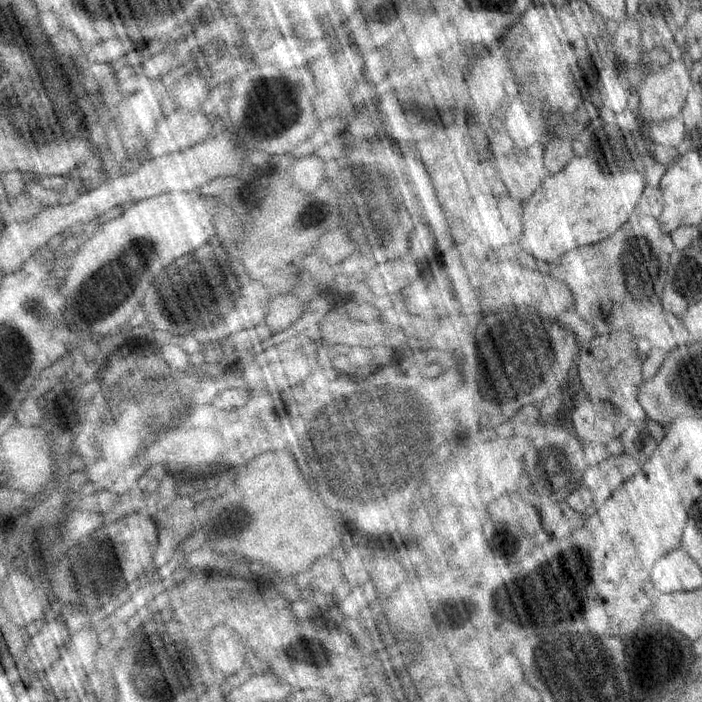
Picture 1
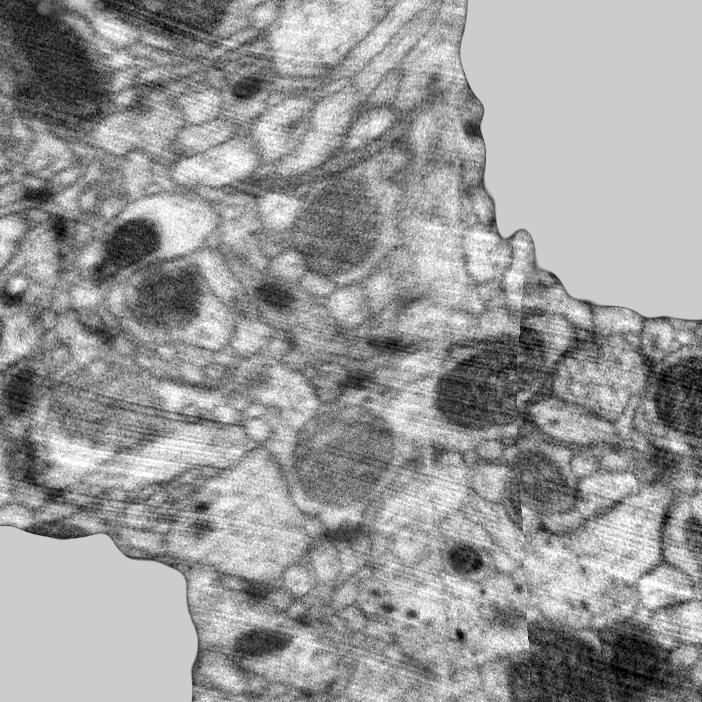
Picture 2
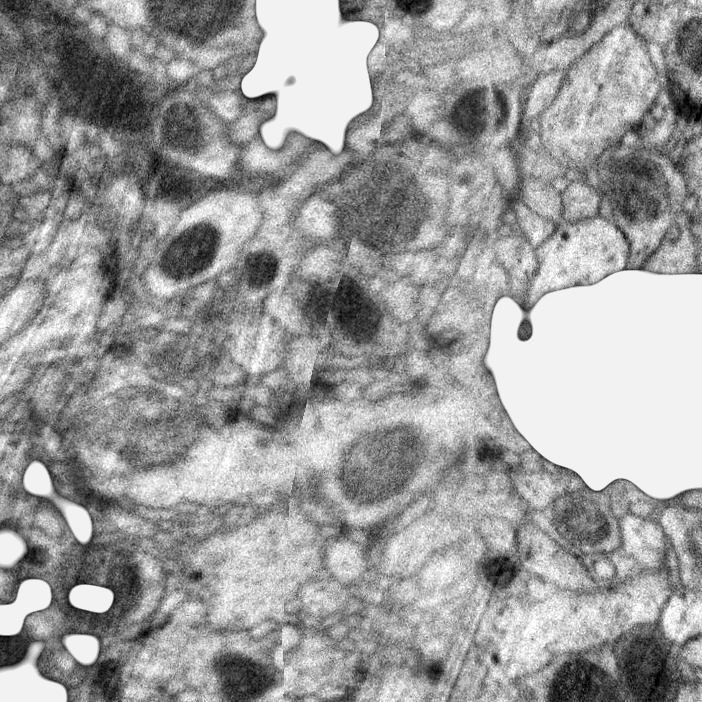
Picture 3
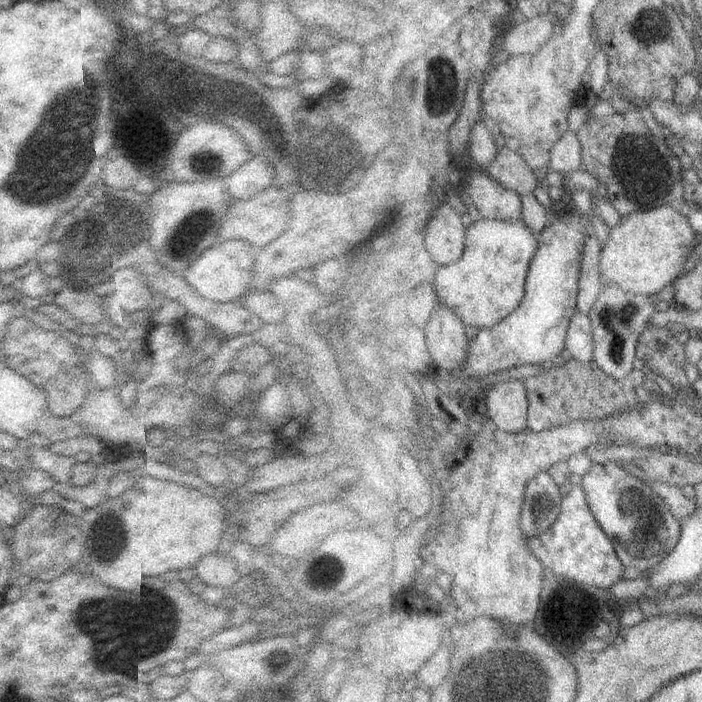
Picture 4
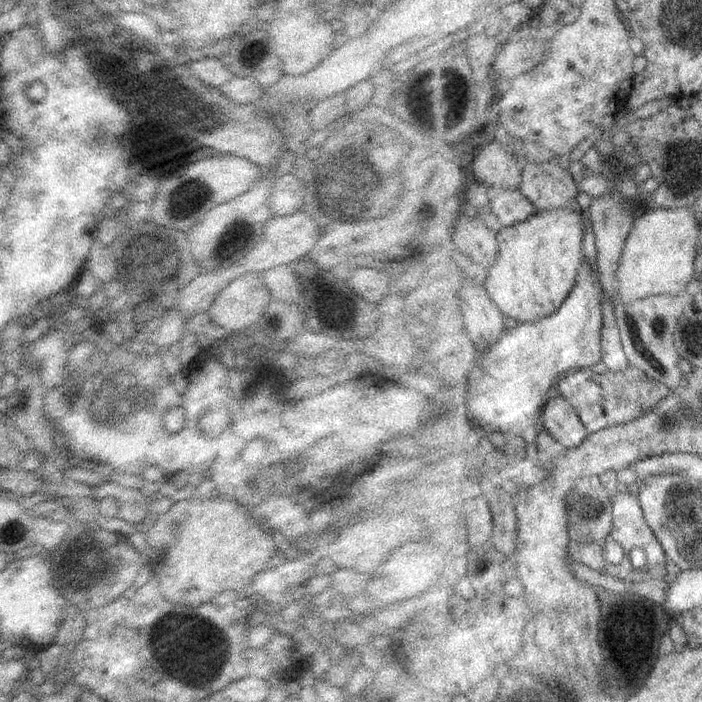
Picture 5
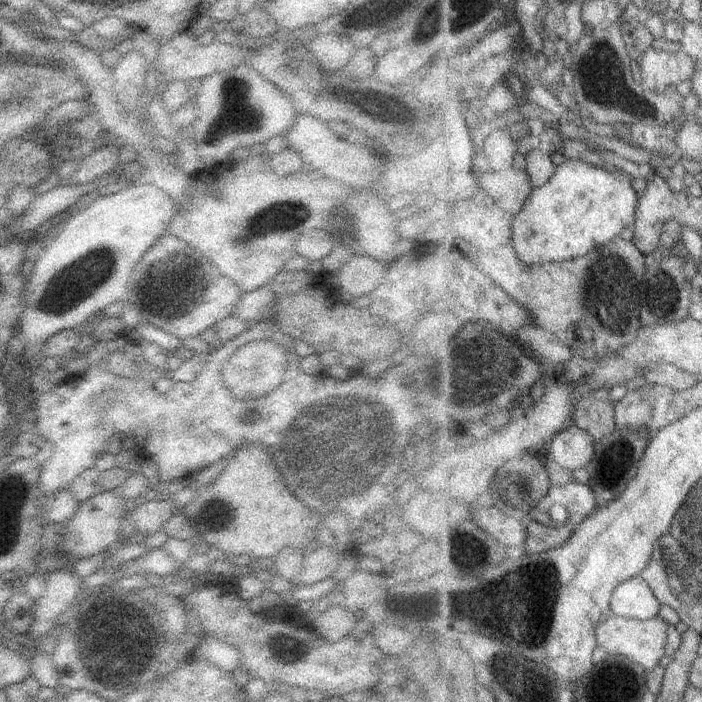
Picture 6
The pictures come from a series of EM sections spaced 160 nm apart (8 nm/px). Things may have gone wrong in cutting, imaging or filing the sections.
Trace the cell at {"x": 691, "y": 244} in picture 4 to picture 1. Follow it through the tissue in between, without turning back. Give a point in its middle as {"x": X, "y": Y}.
{"x": 619, "y": 282}

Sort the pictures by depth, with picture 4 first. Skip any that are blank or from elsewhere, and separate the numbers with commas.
4, 5, 3, 2, 1, 6

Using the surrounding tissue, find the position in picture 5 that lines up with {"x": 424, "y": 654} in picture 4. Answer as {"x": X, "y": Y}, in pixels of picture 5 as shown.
{"x": 484, "y": 673}

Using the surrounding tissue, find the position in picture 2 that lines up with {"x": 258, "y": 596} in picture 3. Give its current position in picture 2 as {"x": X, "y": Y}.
{"x": 234, "y": 565}

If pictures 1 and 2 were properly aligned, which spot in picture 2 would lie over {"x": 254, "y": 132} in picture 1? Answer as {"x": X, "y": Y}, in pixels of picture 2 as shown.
{"x": 240, "y": 159}

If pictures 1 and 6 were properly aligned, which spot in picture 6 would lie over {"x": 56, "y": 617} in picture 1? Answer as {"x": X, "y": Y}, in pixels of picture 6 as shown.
{"x": 19, "y": 596}

